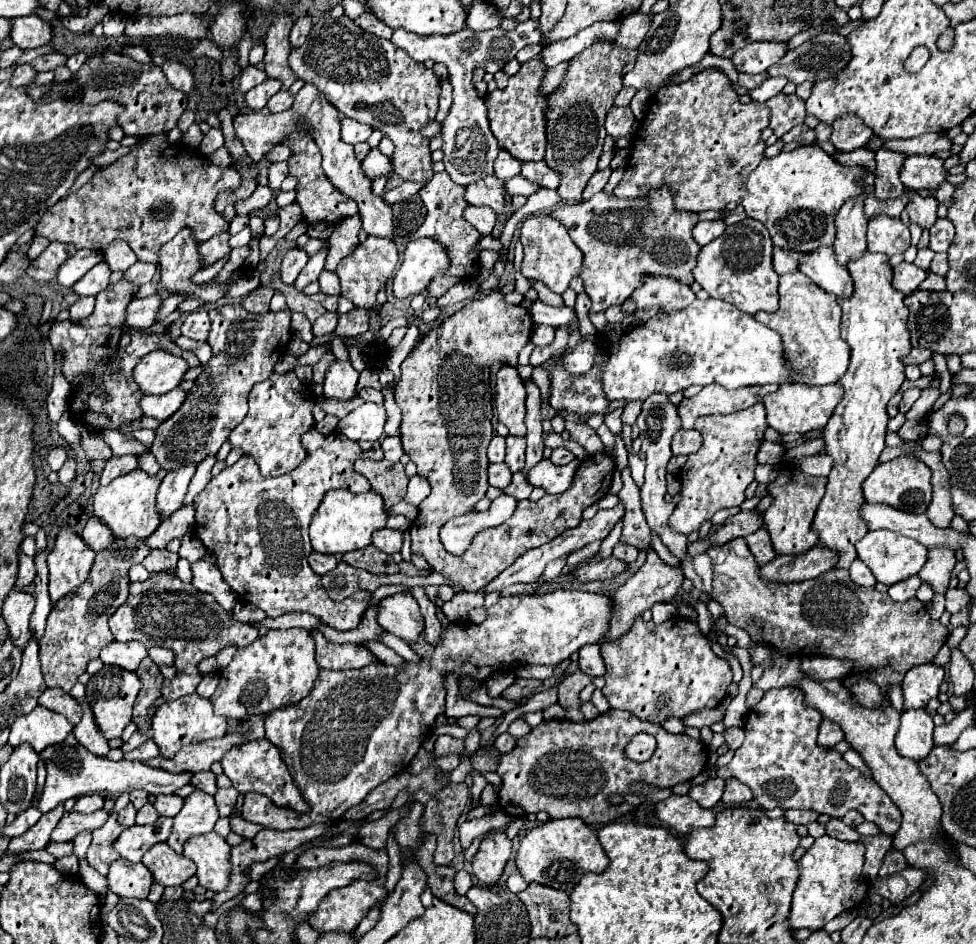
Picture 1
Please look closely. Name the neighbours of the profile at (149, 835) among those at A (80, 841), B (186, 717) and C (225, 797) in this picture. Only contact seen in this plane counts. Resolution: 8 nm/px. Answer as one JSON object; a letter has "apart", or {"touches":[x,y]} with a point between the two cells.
{"A":"apart","B":"apart","C":"apart"}

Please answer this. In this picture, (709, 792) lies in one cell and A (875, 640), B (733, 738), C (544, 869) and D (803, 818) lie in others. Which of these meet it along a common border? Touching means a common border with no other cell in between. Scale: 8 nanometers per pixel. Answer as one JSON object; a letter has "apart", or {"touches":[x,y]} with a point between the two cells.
{"A":"apart","B":"apart","C":"apart","D":"apart"}

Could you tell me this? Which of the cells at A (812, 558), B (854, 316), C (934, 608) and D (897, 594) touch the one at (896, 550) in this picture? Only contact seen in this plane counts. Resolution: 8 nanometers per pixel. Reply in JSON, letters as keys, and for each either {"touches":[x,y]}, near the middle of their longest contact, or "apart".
{"A":"apart","B":{"touches":[858,541]},"C":"apart","D":{"touches":[902,580]}}

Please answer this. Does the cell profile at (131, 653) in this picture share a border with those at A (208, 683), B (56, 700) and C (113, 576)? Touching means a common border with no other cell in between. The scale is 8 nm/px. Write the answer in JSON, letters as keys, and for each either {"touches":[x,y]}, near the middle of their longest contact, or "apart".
{"A":"apart","B":"apart","C":{"touches":[104,647]}}

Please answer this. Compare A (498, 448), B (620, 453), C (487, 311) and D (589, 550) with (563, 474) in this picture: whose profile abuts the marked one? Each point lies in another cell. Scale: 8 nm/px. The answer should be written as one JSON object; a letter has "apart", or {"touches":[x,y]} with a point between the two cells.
{"A":"apart","B":"apart","C":{"touches":[570,483]},"D":"apart"}

